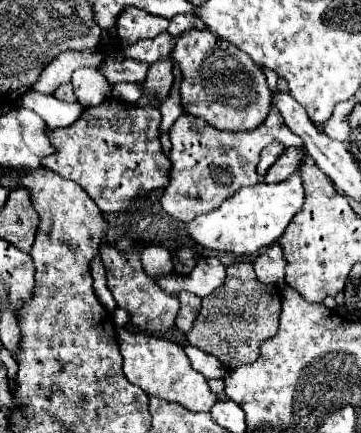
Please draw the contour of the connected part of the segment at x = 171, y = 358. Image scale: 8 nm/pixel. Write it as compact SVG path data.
M121 327L117 329L117 343L119 343L121 357L123 357L125 377L133 385L141 387L147 395L155 395L165 401L179 403L187 407L189 411L205 411L205 413L217 401L217 397L213 397L213 393L209 391L207 379L191 367L189 357L185 355L181 345L167 341L167 339L159 339L151 333L143 333L143 331L133 333Z

